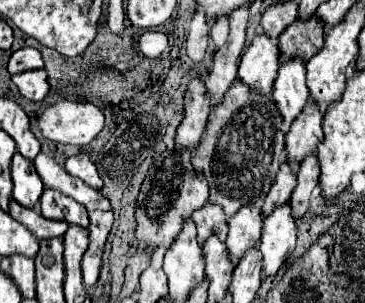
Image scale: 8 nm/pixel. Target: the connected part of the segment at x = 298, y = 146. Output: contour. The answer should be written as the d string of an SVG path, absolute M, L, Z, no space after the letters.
M309 100L303 108L303 112L291 122L291 128L285 136L287 144L287 160L299 164L309 152L315 152L319 142L323 140L323 130L321 130L321 120L323 114L319 106Z

